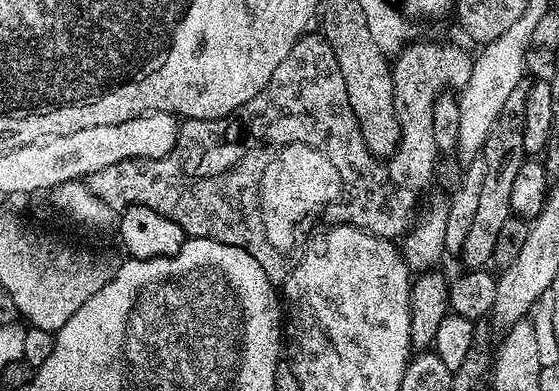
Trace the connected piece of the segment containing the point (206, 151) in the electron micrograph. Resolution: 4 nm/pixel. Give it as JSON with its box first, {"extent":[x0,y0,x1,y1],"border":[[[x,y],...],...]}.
{"extent":[86,34,473,285],"border":[[[312,34],[301,35],[299,41],[294,45],[294,49],[290,49],[290,53],[286,53],[282,65],[278,65],[278,69],[274,69],[274,77],[270,77],[270,81],[266,81],[264,88],[254,97],[250,97],[250,101],[246,101],[246,105],[242,105],[225,119],[191,120],[192,131],[186,132],[185,135],[183,132],[182,141],[177,142],[176,148],[170,153],[166,153],[166,157],[117,161],[115,165],[106,165],[106,169],[87,176],[86,182],[88,188],[94,193],[94,197],[106,201],[106,205],[110,205],[113,213],[122,212],[130,205],[146,205],[146,209],[154,209],[154,213],[162,213],[162,217],[170,217],[170,221],[174,221],[174,225],[182,225],[185,236],[218,241],[222,245],[234,245],[238,249],[250,253],[250,257],[254,257],[254,261],[258,261],[258,265],[262,265],[266,277],[274,285],[283,285],[290,277],[293,269],[299,265],[300,259],[306,254],[304,242],[307,241],[312,226],[320,218],[324,218],[325,224],[328,225],[360,227],[364,231],[370,232],[371,235],[393,241],[407,235],[418,215],[416,206],[419,205],[424,190],[431,185],[432,174],[436,171],[438,152],[434,141],[434,105],[441,94],[449,90],[448,86],[460,89],[463,88],[464,83],[470,81],[473,56],[471,54],[468,56],[462,48],[455,47],[452,43],[416,43],[417,41],[412,41],[405,46],[395,62],[392,63],[394,105],[396,106],[396,116],[400,122],[400,144],[396,152],[382,160],[372,155],[370,149],[366,149],[366,141],[362,141],[362,133],[356,120],[356,114],[354,109],[350,109],[350,97],[346,97],[346,81],[342,81],[342,69],[338,69],[338,57],[334,57],[334,49],[330,49],[330,45],[323,34]]]}

